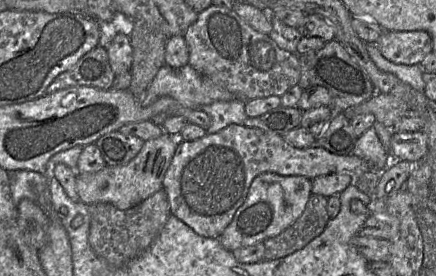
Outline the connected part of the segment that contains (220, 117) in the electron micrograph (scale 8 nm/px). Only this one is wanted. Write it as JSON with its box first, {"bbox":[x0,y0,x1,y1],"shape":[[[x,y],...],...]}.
{"bbox":[200,100,248,134],"shape":[[[234,100],[231,102],[216,101],[203,106],[200,110],[211,118],[211,125],[206,130],[207,134],[214,134],[232,124],[243,125],[248,118],[245,104],[245,101]]]}

